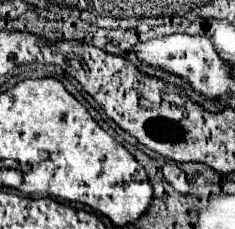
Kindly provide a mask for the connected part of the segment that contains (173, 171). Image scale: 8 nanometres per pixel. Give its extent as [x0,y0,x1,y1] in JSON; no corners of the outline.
[164,162,190,194]

